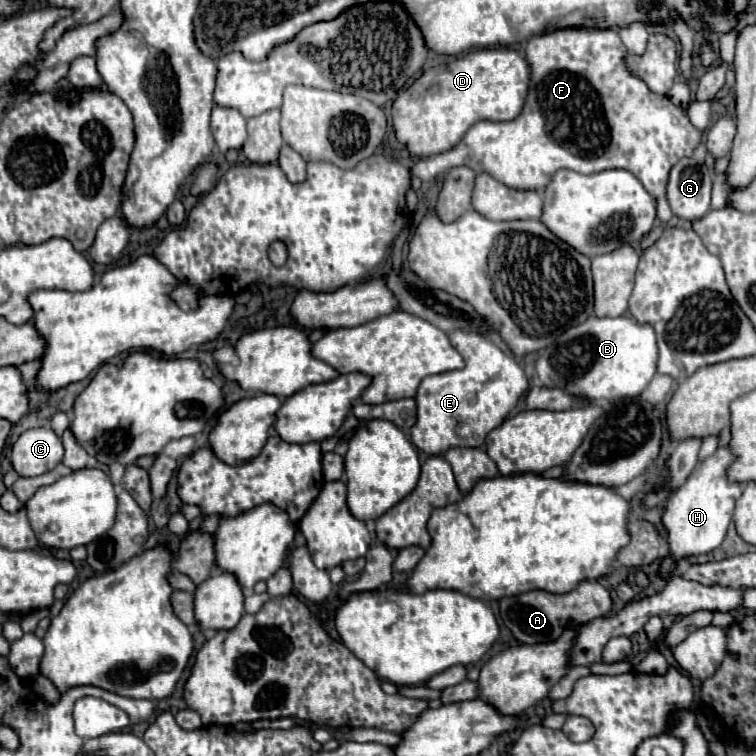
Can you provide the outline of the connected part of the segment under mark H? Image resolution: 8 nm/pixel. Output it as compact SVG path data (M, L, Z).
M729 445L717 447L717 451L703 459L695 471L689 475L689 479L669 495L665 503L665 515L663 523L667 527L667 543L669 543L669 555L663 559L661 575L671 577L675 573L677 561L685 559L689 555L703 555L713 549L717 549L727 533L727 527L733 517L733 507L737 497L741 497L741 483L729 481L727 469L735 461L735 455L731 453Z

